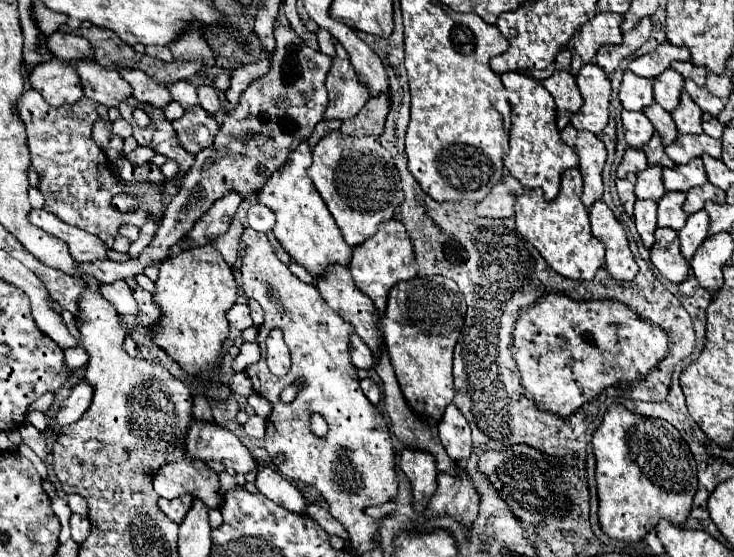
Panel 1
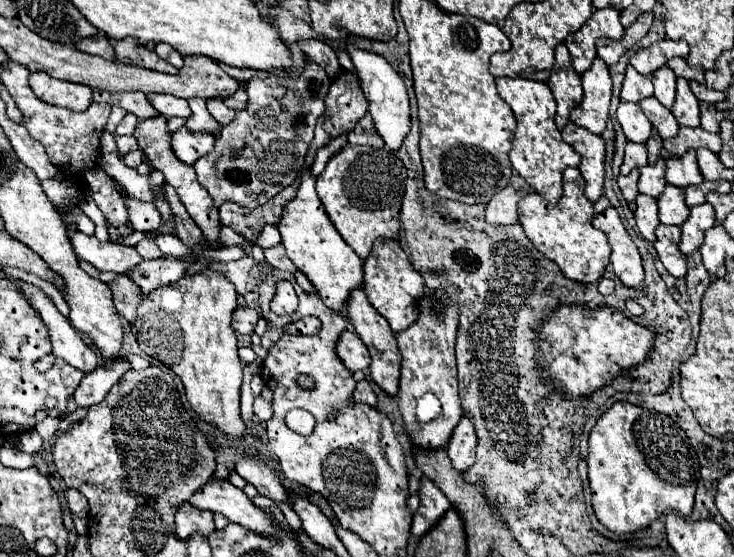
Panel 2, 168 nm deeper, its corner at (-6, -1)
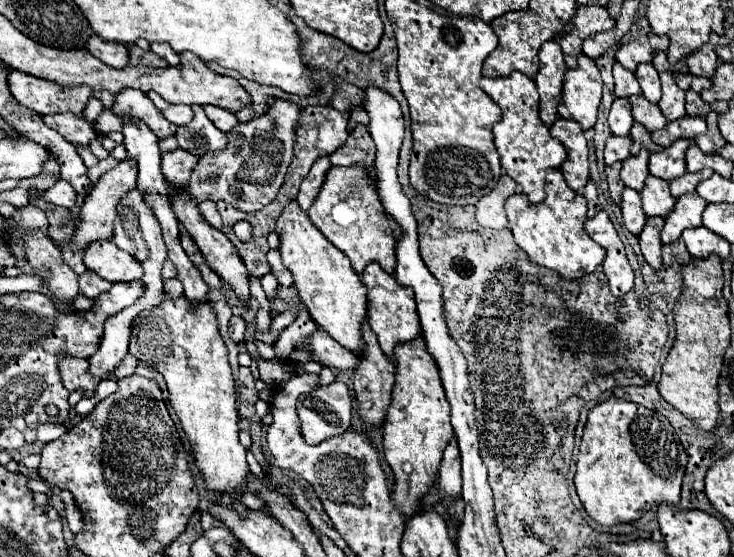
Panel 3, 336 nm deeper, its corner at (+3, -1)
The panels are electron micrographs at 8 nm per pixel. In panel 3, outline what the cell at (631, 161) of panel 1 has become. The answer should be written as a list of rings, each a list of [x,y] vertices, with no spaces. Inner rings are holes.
[[[610,136],[610,140],[606,142],[606,150],[604,150],[604,160],[606,160],[606,166],[612,166],[614,162],[624,162],[628,160],[632,154],[630,154],[630,148],[632,148],[632,138],[630,136]]]

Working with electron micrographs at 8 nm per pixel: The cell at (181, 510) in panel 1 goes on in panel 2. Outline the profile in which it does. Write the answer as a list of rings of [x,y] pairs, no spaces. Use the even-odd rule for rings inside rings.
[[[183,504],[179,508],[175,524],[177,524],[177,536],[183,540],[187,540],[193,534],[201,534],[207,538],[215,530],[213,514],[209,510],[197,510],[191,504]]]

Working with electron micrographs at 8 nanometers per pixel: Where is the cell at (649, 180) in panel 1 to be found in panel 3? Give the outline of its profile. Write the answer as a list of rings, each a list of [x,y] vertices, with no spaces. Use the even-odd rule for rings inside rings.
[[[642,148],[638,156],[632,156],[628,162],[622,162],[622,172],[620,172],[622,182],[636,192],[640,192],[640,188],[644,188],[644,180],[650,174],[648,156],[650,156],[650,152]]]

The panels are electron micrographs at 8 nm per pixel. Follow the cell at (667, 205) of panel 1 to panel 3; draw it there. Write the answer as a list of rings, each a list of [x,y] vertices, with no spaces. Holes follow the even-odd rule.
[[[648,176],[646,186],[640,192],[640,196],[642,196],[642,208],[644,208],[646,216],[666,218],[674,210],[674,204],[676,204],[676,200],[670,194],[668,182],[654,178],[654,176]]]

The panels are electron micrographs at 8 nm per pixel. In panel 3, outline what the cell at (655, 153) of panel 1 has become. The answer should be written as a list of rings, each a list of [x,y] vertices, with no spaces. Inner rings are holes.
[[[638,122],[632,126],[630,138],[632,138],[632,140],[634,140],[634,144],[636,144],[636,146],[640,146],[640,148],[646,148],[646,146],[650,146],[650,144],[652,144],[650,132],[648,132],[642,124],[638,124]]]

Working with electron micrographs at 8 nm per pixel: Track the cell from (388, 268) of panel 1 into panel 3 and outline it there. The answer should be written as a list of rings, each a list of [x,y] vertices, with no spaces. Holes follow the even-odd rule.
[[[370,262],[364,272],[362,272],[362,282],[368,288],[368,314],[366,320],[374,334],[378,336],[378,342],[384,350],[384,354],[394,360],[394,346],[396,342],[408,342],[414,340],[420,334],[420,322],[416,316],[416,302],[414,302],[414,292],[408,286],[398,284],[394,274],[384,272],[384,268],[378,262]]]

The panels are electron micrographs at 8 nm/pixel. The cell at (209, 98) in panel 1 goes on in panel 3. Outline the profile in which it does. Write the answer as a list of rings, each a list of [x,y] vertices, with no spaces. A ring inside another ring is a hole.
[[[204,106],[204,112],[212,120],[212,124],[222,132],[230,132],[238,124],[236,116],[230,110],[224,110],[218,106]]]

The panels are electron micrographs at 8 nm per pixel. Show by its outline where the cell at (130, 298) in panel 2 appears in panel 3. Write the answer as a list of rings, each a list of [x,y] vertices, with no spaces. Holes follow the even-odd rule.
[[[86,272],[80,276],[80,288],[82,288],[82,294],[88,296],[88,298],[98,298],[100,294],[108,292],[112,288],[112,282],[96,276],[94,272]]]

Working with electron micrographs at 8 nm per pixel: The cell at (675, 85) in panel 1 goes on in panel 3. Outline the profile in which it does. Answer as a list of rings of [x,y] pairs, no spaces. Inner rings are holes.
[[[640,64],[636,70],[636,78],[642,86],[642,94],[646,96],[648,102],[658,104],[662,92],[660,92],[660,76],[652,64]]]

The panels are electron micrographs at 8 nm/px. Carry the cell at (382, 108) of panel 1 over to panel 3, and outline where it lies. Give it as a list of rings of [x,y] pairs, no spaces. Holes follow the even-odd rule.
[[[358,124],[344,146],[340,146],[332,156],[330,156],[334,166],[348,166],[348,164],[364,164],[372,166],[374,164],[374,142],[368,134],[368,128],[364,124]]]

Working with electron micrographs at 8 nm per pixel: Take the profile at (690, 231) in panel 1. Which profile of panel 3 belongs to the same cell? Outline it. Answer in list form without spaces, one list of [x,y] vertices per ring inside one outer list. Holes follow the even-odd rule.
[[[696,194],[680,196],[672,214],[666,218],[666,224],[662,228],[662,244],[672,244],[680,238],[680,234],[688,228],[702,226],[702,214],[704,214],[704,200]]]

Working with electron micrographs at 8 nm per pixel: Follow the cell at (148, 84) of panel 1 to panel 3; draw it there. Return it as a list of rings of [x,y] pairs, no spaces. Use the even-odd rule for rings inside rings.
[[[146,92],[146,96],[148,96],[148,98],[152,100],[152,104],[164,114],[164,118],[170,120],[172,124],[178,124],[178,126],[188,124],[188,120],[192,120],[192,116],[194,116],[194,112],[192,112],[190,106],[170,104],[170,102],[166,102],[166,100],[164,100],[160,94],[156,94],[156,92]]]

